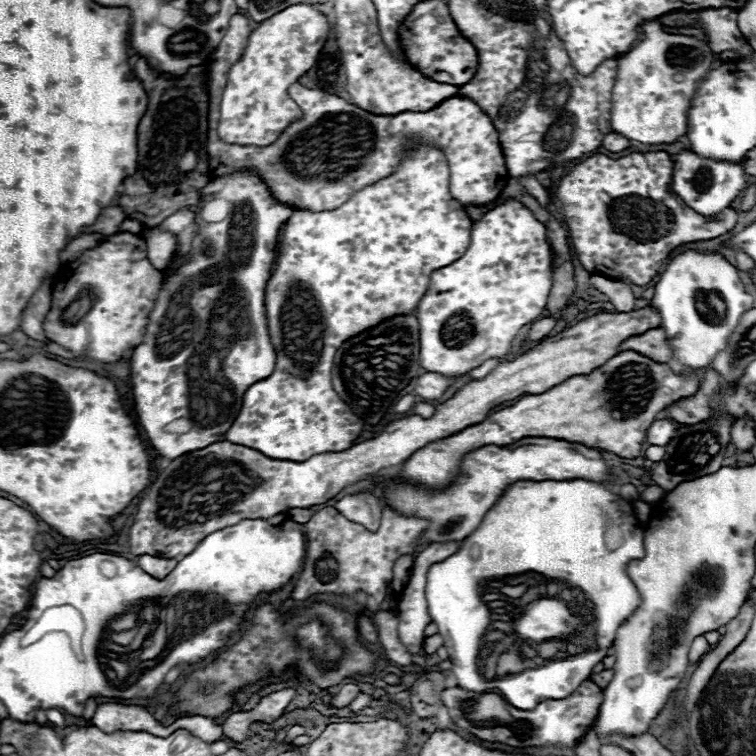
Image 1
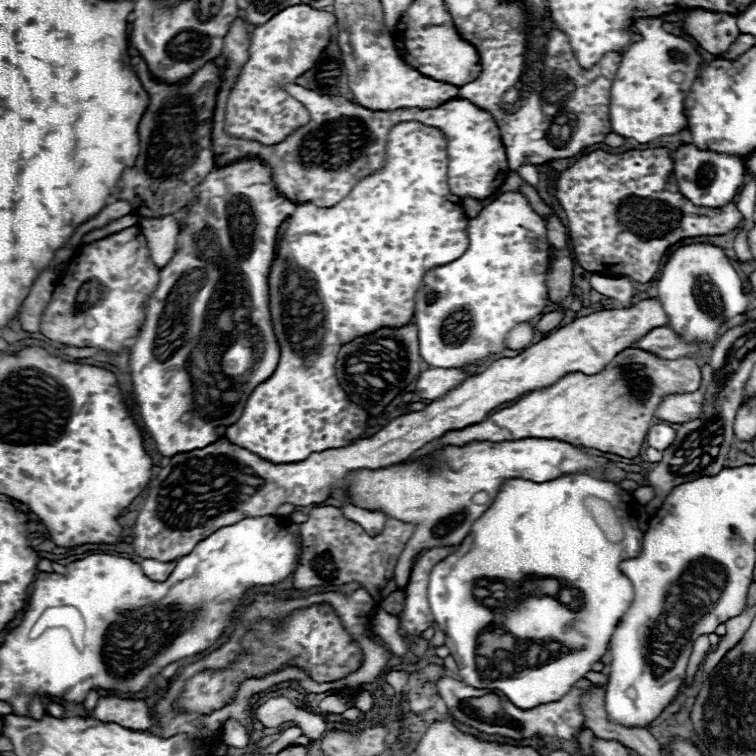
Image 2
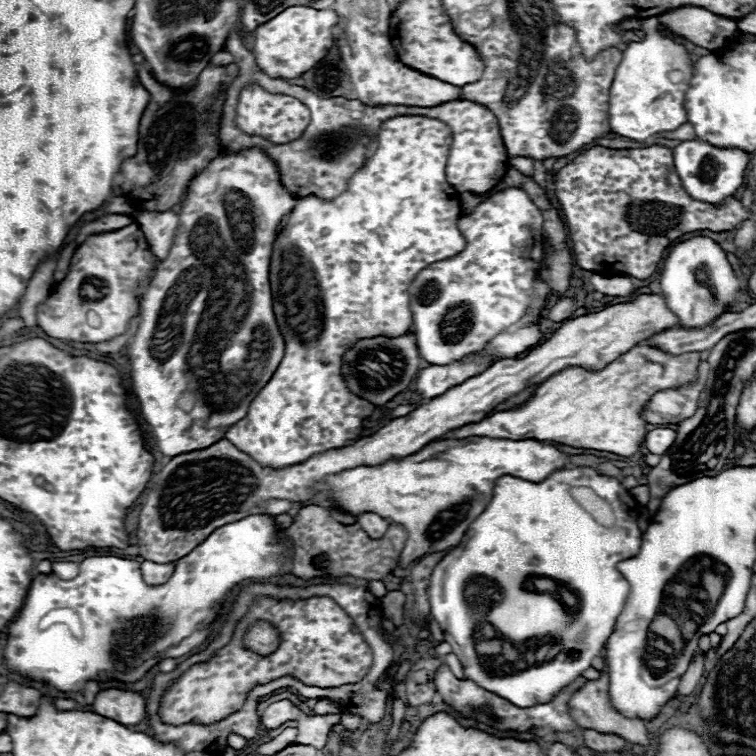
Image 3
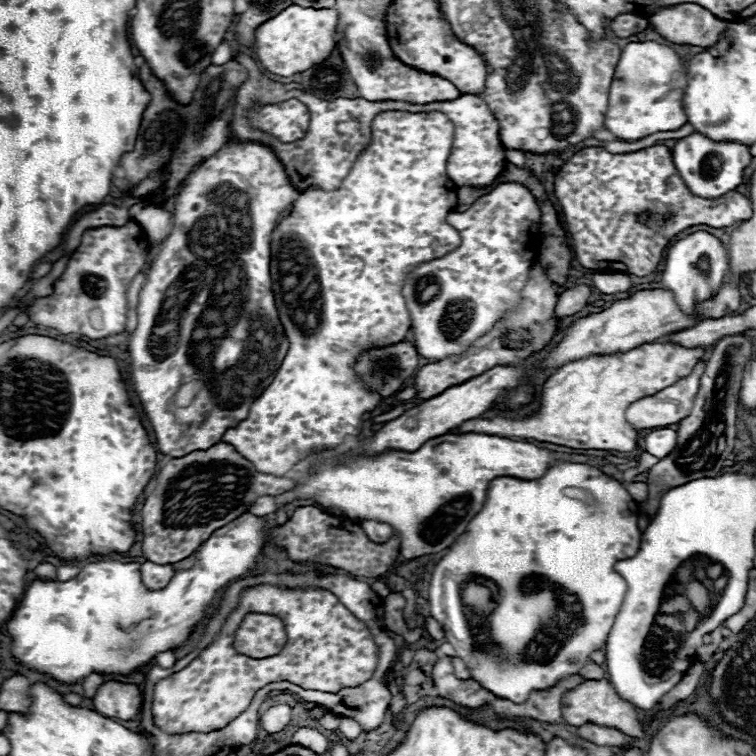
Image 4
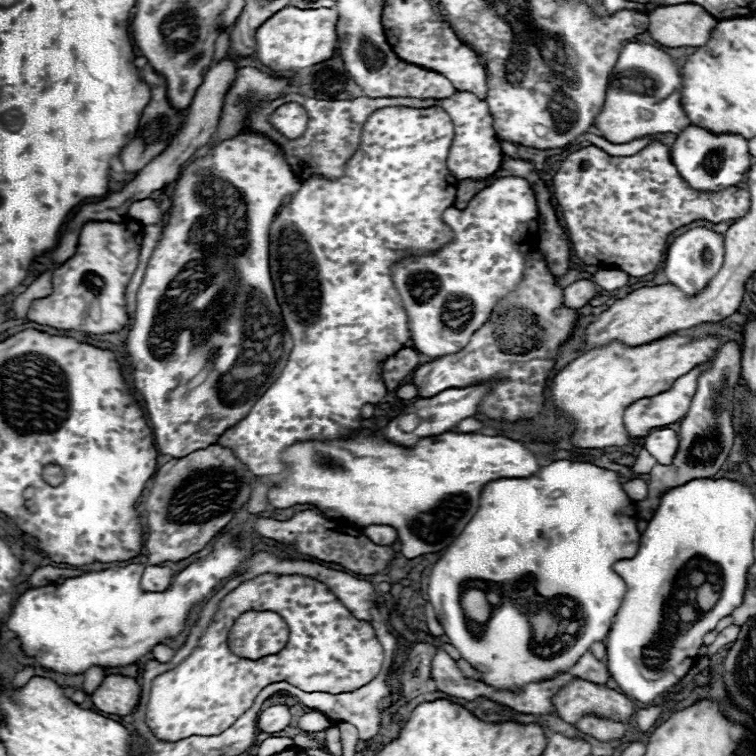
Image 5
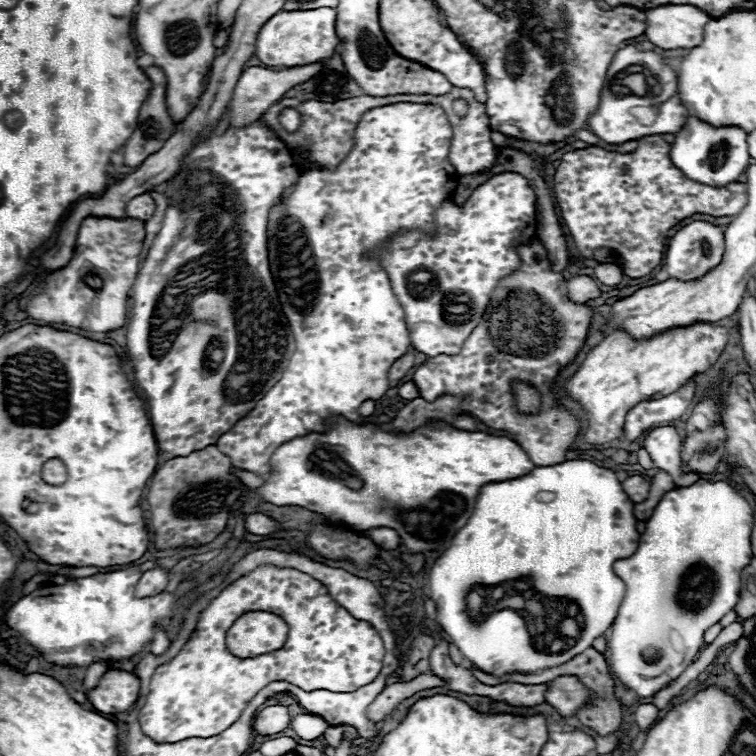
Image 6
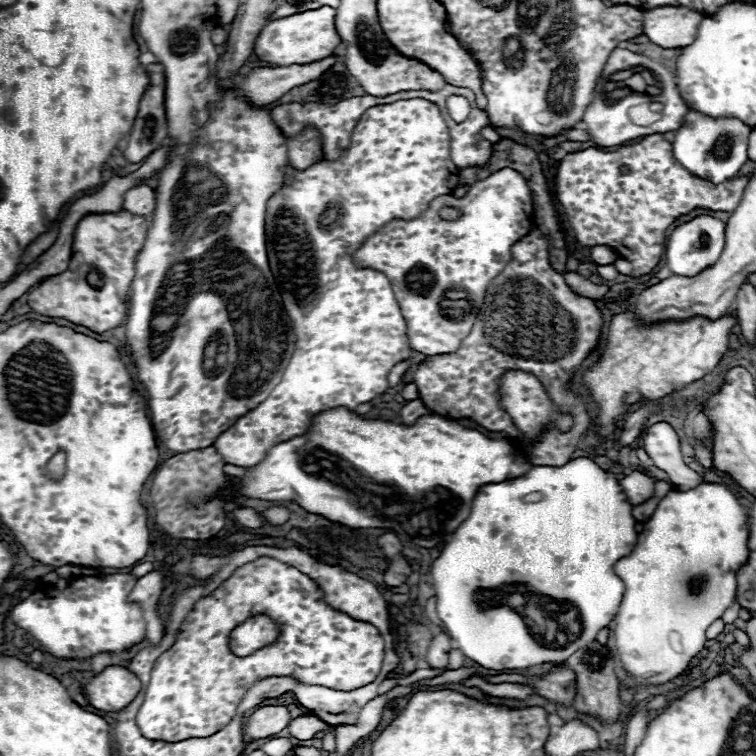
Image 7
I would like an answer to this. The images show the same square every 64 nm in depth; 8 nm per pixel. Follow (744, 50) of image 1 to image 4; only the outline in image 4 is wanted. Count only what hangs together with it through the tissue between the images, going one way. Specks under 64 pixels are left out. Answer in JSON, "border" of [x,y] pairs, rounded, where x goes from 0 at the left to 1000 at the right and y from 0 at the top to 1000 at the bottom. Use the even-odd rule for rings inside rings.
{"border":[[[897,5],[876,11],[860,21],[865,40],[892,58],[944,61],[960,40],[960,26],[947,24],[942,16],[923,5]]]}

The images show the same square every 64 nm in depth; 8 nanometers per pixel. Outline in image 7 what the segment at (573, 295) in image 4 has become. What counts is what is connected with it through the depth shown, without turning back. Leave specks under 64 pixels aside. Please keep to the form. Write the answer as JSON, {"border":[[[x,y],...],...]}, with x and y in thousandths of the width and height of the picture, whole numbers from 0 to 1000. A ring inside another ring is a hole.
{"border":[[[762,360],[746,362],[746,368],[749,368],[749,376],[754,376],[754,381],[757,381],[765,392],[775,392],[775,394],[788,397],[788,394],[796,394],[796,392],[804,386],[802,378],[791,378],[791,376],[770,368],[770,365],[762,362]]]}

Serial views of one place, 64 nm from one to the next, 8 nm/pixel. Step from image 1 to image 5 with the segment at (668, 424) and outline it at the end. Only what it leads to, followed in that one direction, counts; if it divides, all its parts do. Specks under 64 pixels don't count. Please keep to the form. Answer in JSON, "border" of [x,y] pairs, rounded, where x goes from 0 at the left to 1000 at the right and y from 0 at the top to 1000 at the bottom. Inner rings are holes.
{"border":[[[865,566],[852,579],[852,593],[870,608],[870,614],[886,614],[897,595],[897,574],[886,566]]]}

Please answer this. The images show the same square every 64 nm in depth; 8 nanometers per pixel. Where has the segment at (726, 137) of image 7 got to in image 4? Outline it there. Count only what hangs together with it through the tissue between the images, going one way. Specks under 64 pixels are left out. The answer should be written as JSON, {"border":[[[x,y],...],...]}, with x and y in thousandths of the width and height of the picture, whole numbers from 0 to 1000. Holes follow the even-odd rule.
{"border":[[[923,175],[897,185],[894,193],[889,196],[889,209],[907,249],[913,249],[918,259],[929,259],[937,265],[958,259],[966,251],[974,251],[984,238],[984,222],[995,212],[987,193],[976,188],[944,188]]]}

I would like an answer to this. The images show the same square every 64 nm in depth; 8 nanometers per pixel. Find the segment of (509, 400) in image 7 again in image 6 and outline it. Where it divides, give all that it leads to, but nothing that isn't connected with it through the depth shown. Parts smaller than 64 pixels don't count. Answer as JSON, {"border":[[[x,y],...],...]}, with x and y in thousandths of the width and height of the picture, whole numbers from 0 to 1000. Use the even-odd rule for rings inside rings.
{"border":[[[685,508],[683,511],[683,521],[685,521],[685,542],[688,545],[712,545],[714,521],[706,513]]]}

